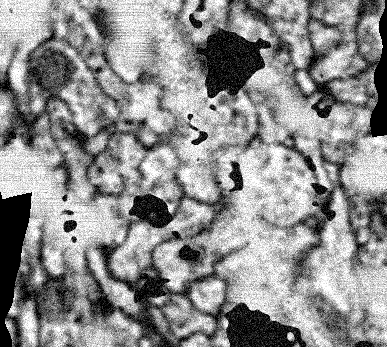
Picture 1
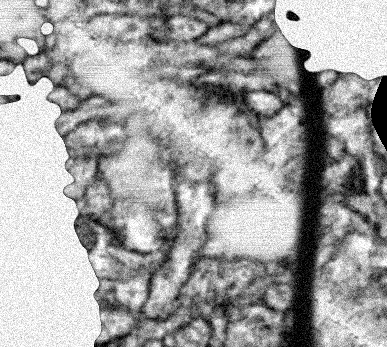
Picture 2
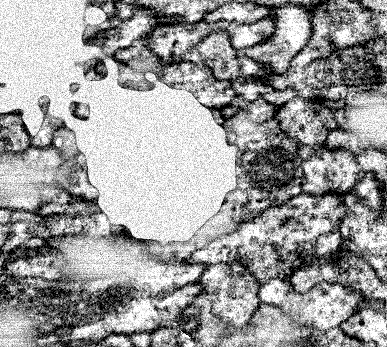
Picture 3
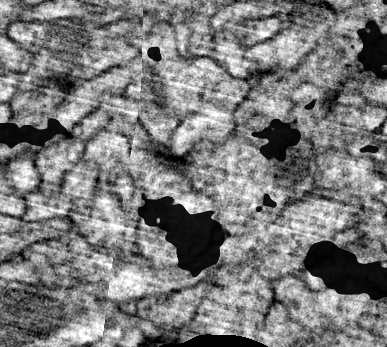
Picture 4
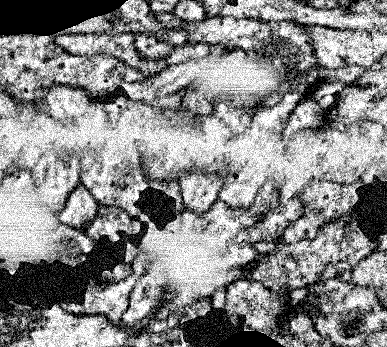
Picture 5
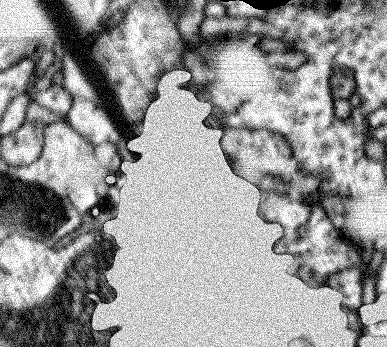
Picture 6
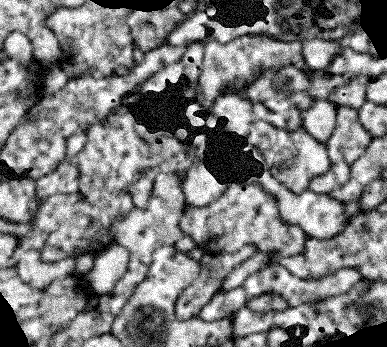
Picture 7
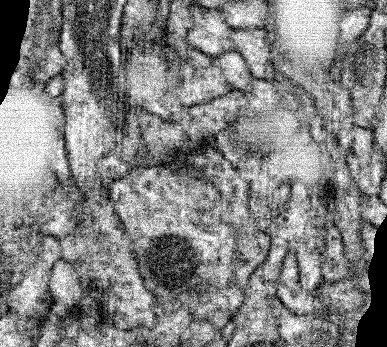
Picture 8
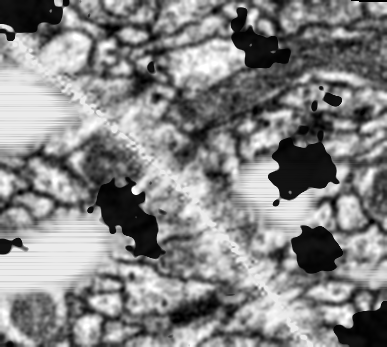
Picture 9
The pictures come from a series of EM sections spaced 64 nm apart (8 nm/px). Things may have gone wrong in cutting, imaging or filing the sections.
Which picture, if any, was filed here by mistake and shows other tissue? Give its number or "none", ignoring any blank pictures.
6

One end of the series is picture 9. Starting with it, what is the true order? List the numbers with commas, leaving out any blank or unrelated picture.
9, 8, 3, 4, 1, 7, 5, 2

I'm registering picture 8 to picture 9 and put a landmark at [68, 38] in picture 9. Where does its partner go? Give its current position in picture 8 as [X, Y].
[56, 284]

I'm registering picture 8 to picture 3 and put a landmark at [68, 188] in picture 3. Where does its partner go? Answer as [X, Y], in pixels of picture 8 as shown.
[179, 59]

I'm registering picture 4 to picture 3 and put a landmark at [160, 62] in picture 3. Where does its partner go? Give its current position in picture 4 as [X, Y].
[176, 57]

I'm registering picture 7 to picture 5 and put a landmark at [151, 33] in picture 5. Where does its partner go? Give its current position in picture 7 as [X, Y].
[274, 308]

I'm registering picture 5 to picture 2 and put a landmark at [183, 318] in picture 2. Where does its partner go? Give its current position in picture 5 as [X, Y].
[186, 299]

